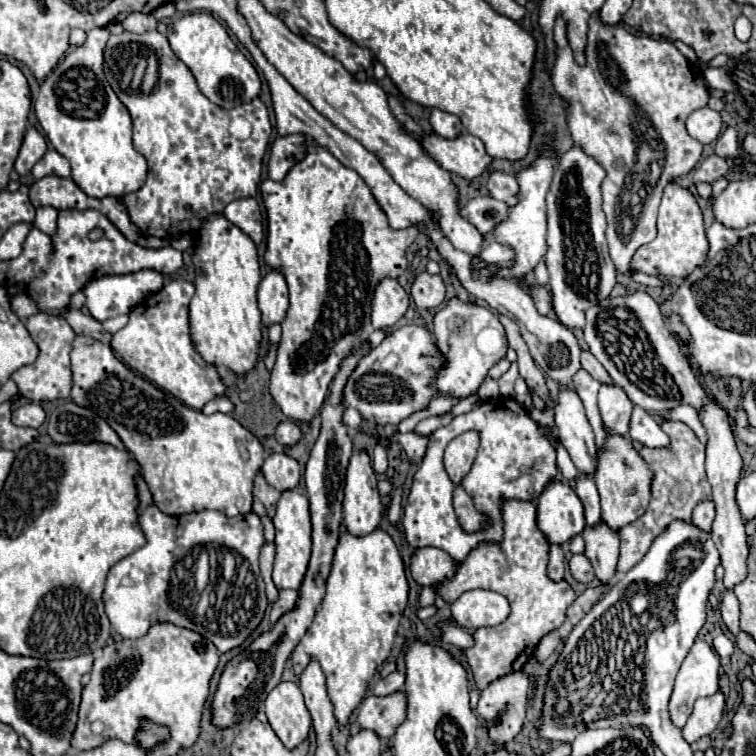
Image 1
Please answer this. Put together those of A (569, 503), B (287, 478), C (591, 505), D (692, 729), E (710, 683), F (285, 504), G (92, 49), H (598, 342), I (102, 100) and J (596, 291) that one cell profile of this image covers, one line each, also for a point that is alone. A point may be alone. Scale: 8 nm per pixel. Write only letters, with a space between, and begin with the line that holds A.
A
B
C
D
E
F
G I
H
J

